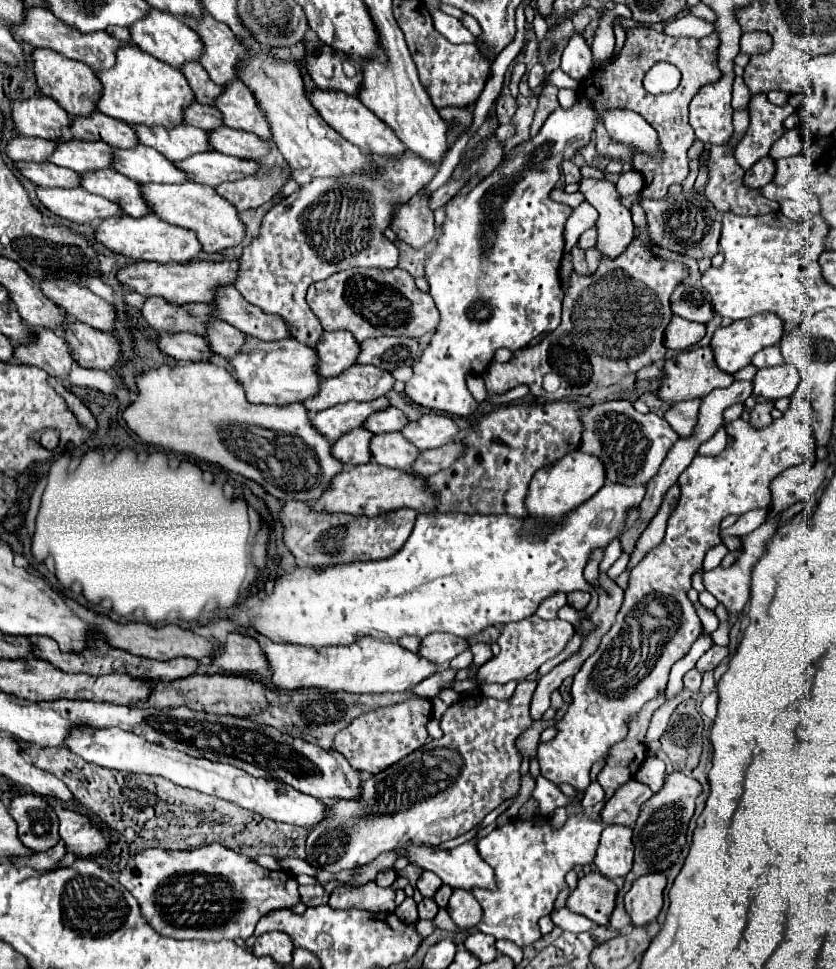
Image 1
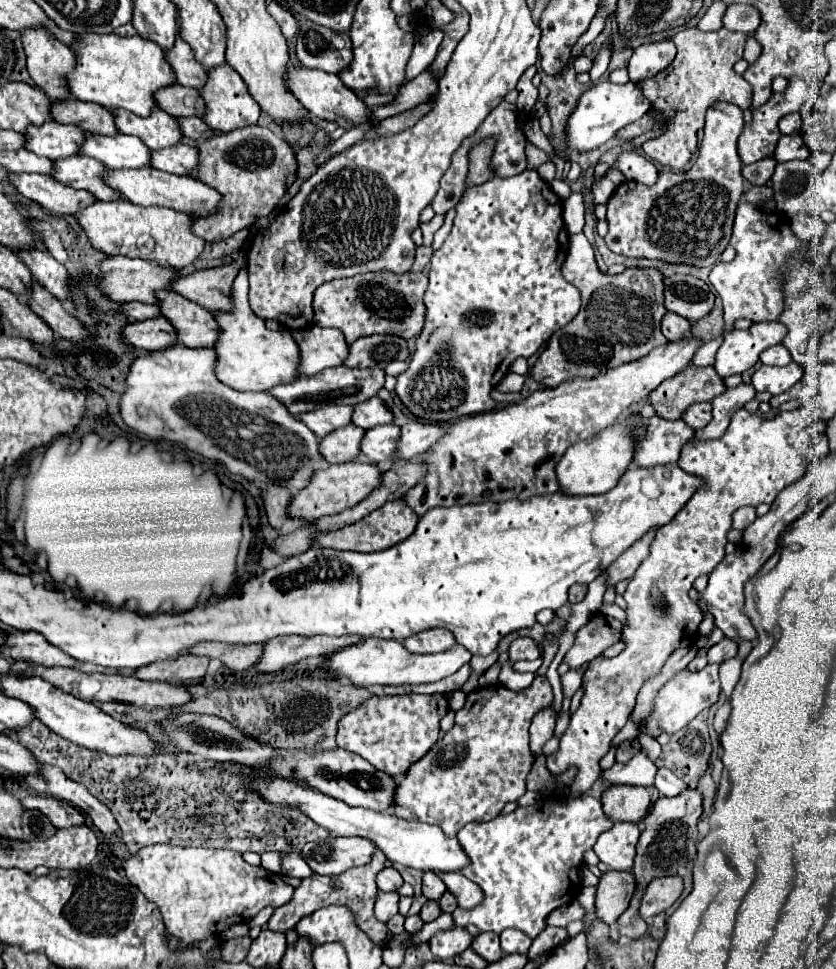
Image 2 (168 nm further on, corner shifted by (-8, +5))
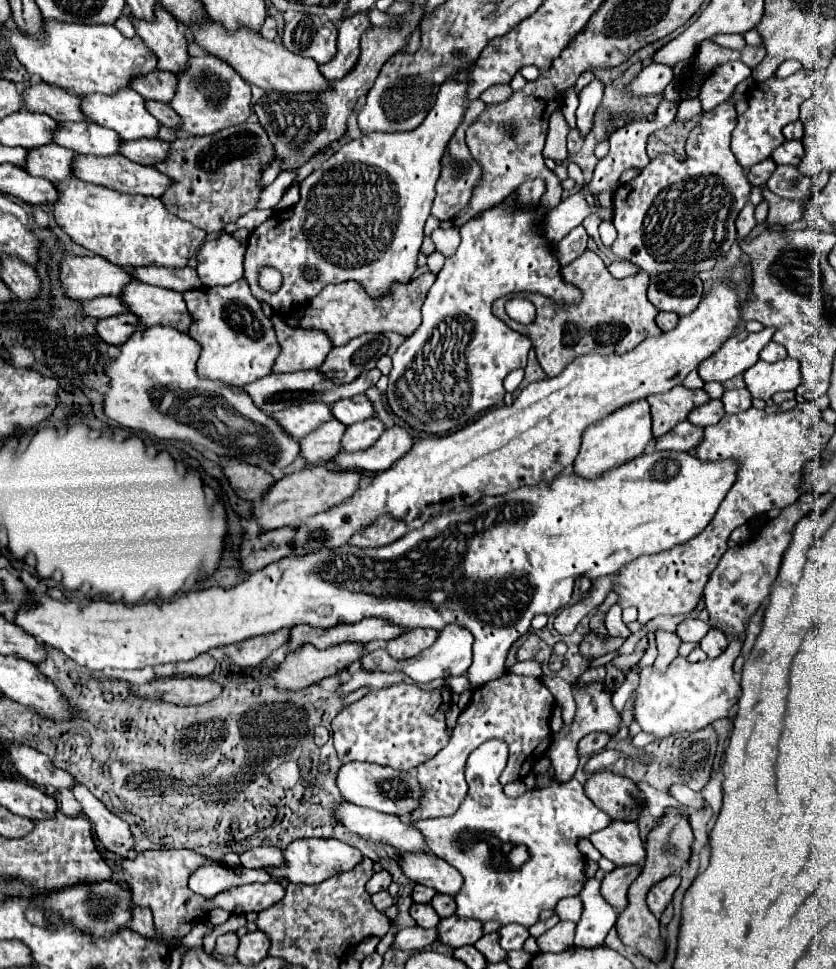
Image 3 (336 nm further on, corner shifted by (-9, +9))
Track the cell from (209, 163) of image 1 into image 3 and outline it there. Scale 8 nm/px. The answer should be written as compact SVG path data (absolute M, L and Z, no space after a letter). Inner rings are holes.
M151 138L151 140L127 140L119 146L119 154L133 160L133 162L139 162L139 164L157 164L161 160L165 160L169 152L169 142L161 142L157 138Z

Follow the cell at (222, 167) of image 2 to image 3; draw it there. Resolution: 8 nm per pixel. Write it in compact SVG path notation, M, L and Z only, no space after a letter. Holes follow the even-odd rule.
M257 120L219 130L209 136L179 136L171 142L167 160L153 164L161 174L171 178L171 186L163 192L163 206L177 218L195 224L207 234L221 232L225 224L237 222L259 202L261 166L273 160L271 142Z

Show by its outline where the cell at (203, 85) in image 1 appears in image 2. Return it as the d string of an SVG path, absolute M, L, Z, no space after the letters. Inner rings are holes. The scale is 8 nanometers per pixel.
M182 38L176 40L174 50L166 52L166 58L176 72L178 84L190 86L190 88L196 88L196 90L200 90L202 84L206 84L206 80L208 80L206 68L202 64L198 64L192 48Z

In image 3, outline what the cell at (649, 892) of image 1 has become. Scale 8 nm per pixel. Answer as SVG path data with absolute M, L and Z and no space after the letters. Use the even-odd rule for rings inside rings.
M669 876L665 880L661 880L659 884L655 884L647 896L647 906L649 910L659 918L661 912L667 908L667 904L673 898L673 892L679 888L681 878L679 876Z

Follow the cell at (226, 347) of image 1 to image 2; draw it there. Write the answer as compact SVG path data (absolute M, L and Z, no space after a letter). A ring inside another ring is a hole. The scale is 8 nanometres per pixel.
M172 290L158 292L158 298L160 298L162 316L168 318L178 328L178 340L184 346L190 346L190 348L214 348L214 344L218 340L218 322L212 318L212 312L200 308L198 304L194 304L194 302L182 298L182 296L178 296Z

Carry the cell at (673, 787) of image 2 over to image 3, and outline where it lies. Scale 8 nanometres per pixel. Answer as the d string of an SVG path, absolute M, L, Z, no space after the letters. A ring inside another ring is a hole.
M677 784L677 786L671 788L671 794L673 794L673 798L677 798L677 802L679 802L681 806L687 806L687 808L693 808L693 810L705 808L705 798L703 798L699 792L689 790L687 786Z

